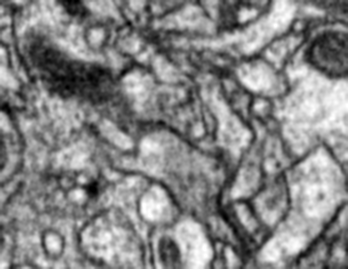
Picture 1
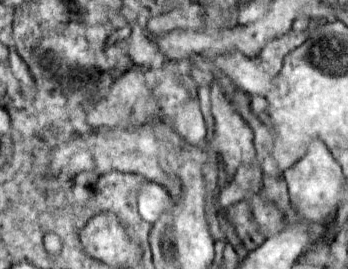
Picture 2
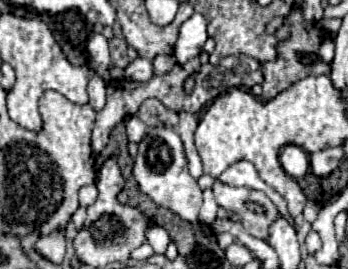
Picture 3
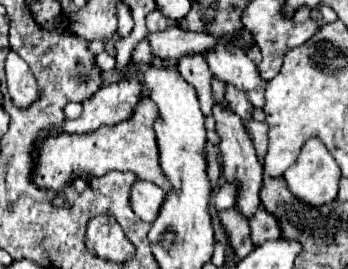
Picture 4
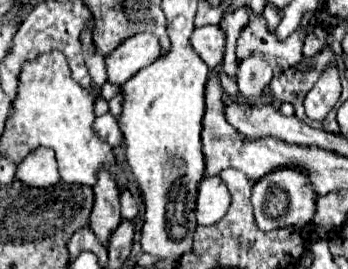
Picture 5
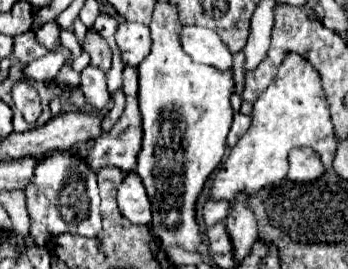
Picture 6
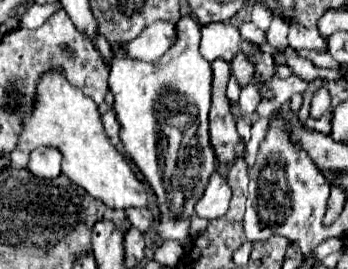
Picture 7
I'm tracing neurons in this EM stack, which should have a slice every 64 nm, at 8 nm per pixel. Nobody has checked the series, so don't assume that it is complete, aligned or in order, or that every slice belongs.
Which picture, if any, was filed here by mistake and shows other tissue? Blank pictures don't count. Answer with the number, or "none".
3

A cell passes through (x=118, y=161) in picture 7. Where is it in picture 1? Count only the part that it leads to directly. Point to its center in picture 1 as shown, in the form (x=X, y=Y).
(x=326, y=79)

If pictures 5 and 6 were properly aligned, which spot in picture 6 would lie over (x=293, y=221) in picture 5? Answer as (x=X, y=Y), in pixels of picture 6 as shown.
(x=54, y=221)

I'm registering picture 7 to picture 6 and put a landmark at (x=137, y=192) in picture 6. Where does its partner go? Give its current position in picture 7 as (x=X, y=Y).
(x=210, y=192)

